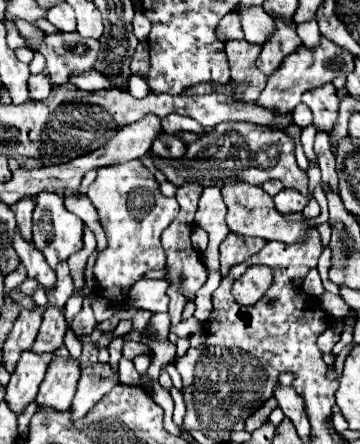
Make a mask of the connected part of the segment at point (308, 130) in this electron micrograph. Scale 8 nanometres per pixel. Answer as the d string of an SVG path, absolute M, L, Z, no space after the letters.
M308 125L308 127L304 127L304 129L302 129L302 135L300 135L300 139L302 139L302 147L304 147L304 153L306 153L308 161L312 161L312 163L318 161L314 149L312 149L312 145L314 145L314 135L316 135L316 125Z

